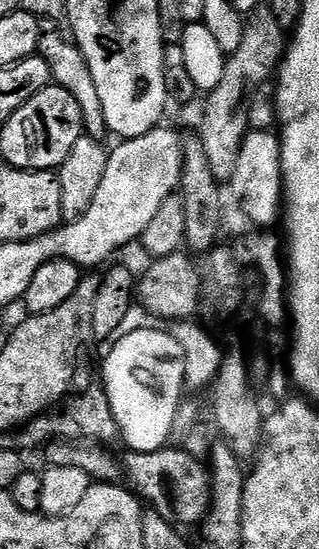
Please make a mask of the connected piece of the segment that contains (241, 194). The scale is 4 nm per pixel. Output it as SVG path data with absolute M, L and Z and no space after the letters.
M250 130L244 144L240 144L240 154L236 156L236 172L232 172L228 189L238 201L238 210L251 222L254 228L270 228L274 221L279 221L284 210L284 187L282 185L282 143L277 133L269 130Z

